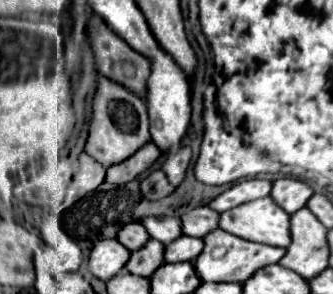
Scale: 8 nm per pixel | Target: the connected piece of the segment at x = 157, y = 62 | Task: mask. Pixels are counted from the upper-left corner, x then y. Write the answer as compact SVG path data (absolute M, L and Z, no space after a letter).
M161 50L161 54L151 62L151 76L147 88L149 88L147 108L151 120L151 138L155 140L161 152L171 152L187 134L191 122L191 96L185 74L165 50Z

